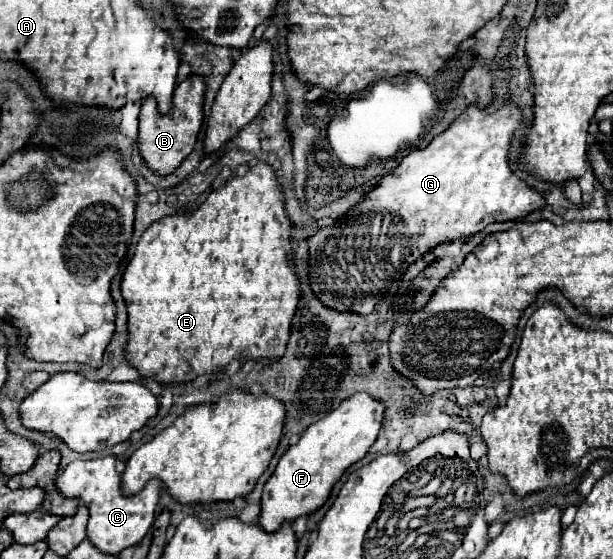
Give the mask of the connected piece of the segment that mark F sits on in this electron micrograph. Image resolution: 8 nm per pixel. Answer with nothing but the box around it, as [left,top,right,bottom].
[257,392,385,532]

